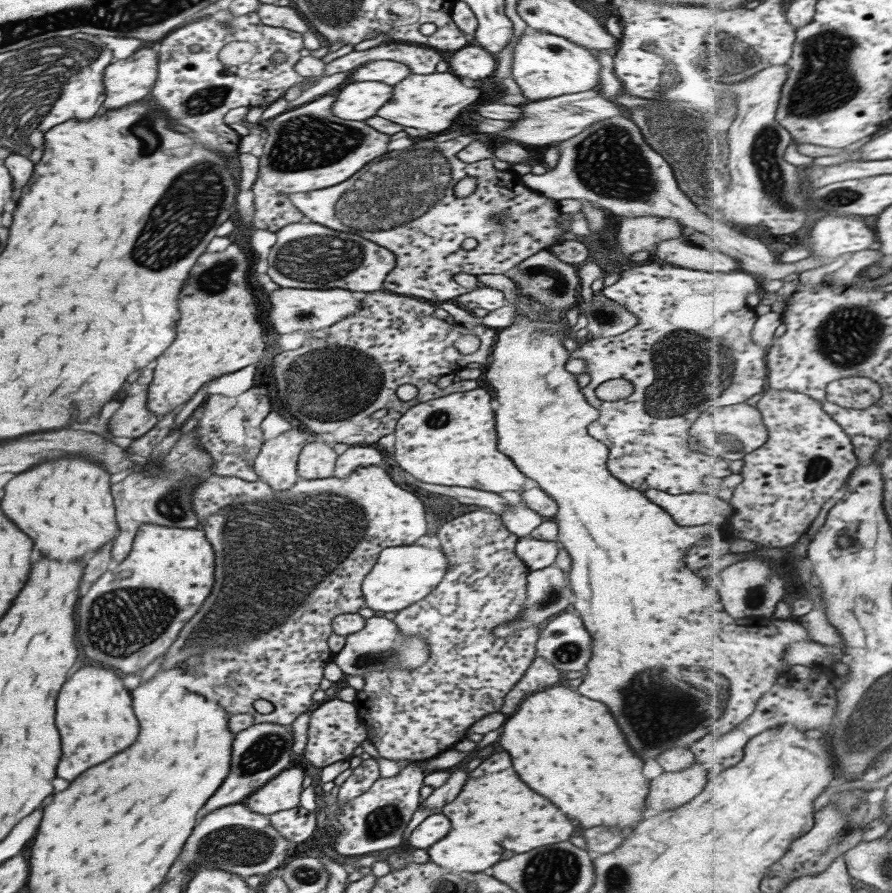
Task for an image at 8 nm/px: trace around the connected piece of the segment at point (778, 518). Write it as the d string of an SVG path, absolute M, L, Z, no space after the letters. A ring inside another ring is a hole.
M769 387L757 403L764 422L769 428L769 440L763 447L750 452L738 465L744 480L732 492L728 499L735 508L735 514L724 526L725 534L735 538L743 536L761 544L763 548L785 548L793 546L805 535L819 517L819 512L829 499L839 490L844 490L853 472L860 466L856 447L852 437L845 429L823 408L823 402L814 400L805 393L792 390L775 390Z

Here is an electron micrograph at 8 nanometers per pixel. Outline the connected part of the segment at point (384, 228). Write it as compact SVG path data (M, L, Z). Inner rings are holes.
M474 130L439 144L429 144L429 140L417 140L413 148L405 148L405 152L389 152L389 156L383 154L381 158L373 160L373 164L365 164L365 168L357 170L345 182L313 192L297 192L287 198L296 210L311 222L334 231L358 232L361 238L393 252L395 265L383 279L384 291L435 304L451 301L469 291L453 281L455 274L473 274L475 277L479 274L505 274L525 258L561 241L560 236L566 224L555 220L557 216L562 216L556 201L523 189L522 181L513 178L510 168L495 169L491 158L472 163L459 161L455 154L472 140L486 143L485 135ZM470 175L475 177L475 189L465 198L455 197L453 186ZM465 238L474 238L477 241L476 248L470 251L461 248L461 242Z

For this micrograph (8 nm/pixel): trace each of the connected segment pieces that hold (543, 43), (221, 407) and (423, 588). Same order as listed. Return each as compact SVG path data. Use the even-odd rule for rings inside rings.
M533 29L522 33L515 42L509 76L527 101L534 101L591 90L599 84L599 69L599 62L589 50L565 37Z
M251 386L238 396L213 394L206 396L197 412L195 442L209 454L210 472L217 476L235 476L245 481L257 480L253 471L253 460L263 444L260 422L270 412L265 388Z
M416 544L383 548L375 564L361 581L364 607L379 612L397 612L427 596L447 571L447 558L441 548L425 548Z

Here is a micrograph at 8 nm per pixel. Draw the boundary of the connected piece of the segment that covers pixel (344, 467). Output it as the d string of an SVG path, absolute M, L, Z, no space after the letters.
M352 445L343 454L336 455L333 478L345 478L347 474L360 467L379 466L384 464L384 456L370 445Z

